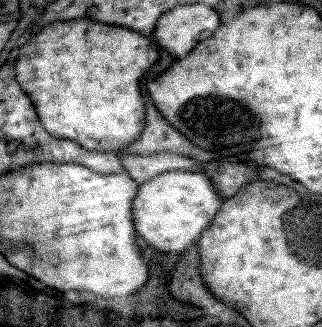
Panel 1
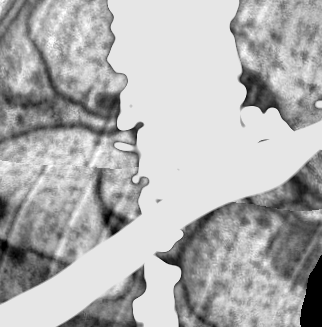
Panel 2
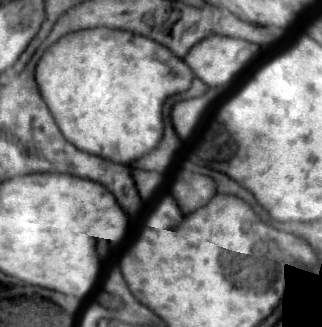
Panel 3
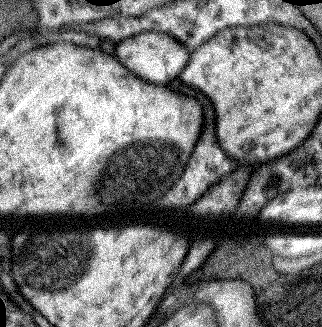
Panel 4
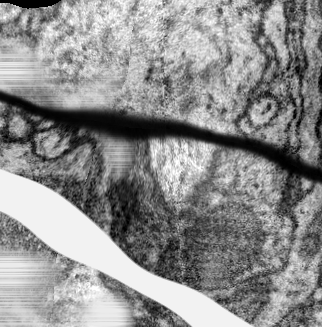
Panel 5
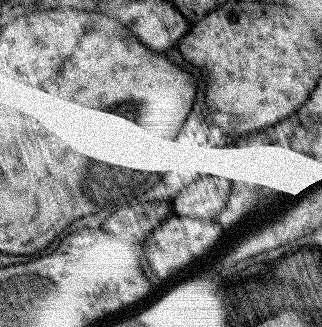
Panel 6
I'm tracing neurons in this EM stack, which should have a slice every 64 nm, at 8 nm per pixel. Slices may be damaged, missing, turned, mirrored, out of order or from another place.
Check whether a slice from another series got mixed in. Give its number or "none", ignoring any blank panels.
5

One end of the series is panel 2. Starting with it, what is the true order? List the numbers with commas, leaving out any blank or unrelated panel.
2, 1, 3, 6, 4

